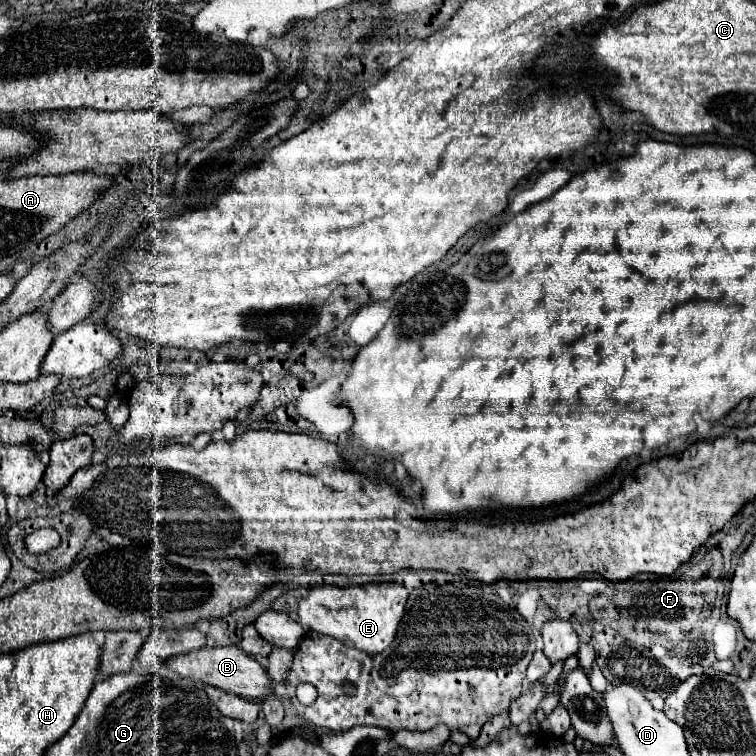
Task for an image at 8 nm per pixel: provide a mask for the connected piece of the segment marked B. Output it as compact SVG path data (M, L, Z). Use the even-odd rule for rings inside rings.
M203 647L199 651L191 651L187 655L179 655L167 663L169 669L179 673L181 677L191 677L193 681L201 681L205 685L213 685L223 689L231 695L251 699L251 701L265 701L273 693L273 681L267 669L249 653L241 651L239 647Z

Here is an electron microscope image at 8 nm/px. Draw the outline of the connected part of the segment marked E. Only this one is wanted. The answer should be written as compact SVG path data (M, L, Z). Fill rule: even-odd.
M397 583L387 585L357 585L357 587L313 587L305 599L299 601L299 623L305 631L331 635L347 647L377 655L387 649L397 633L399 621L405 613L407 589Z

